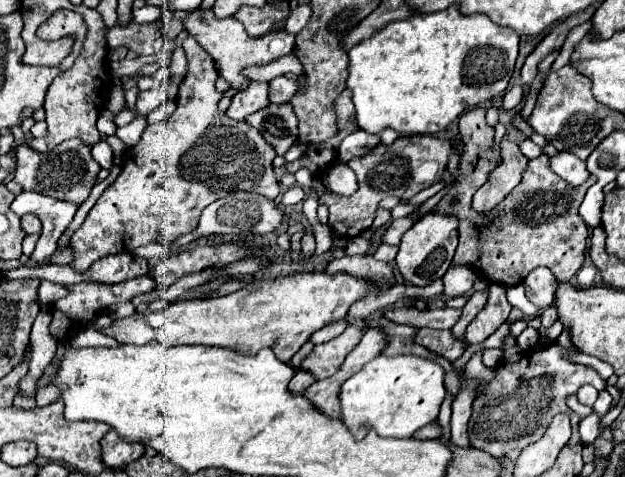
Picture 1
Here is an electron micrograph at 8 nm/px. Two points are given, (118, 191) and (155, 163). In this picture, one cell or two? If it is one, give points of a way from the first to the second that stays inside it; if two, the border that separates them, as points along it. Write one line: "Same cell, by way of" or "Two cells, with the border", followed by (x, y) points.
Same cell, by way of (139, 182)

